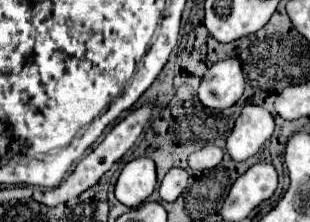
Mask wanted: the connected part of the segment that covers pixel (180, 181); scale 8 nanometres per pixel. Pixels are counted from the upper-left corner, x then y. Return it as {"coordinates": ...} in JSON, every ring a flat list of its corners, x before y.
{"coordinates":[[172,167,166,177,160,183,160,197,164,201,176,201,178,195,186,189,188,185,188,171,184,171,182,167]]}

